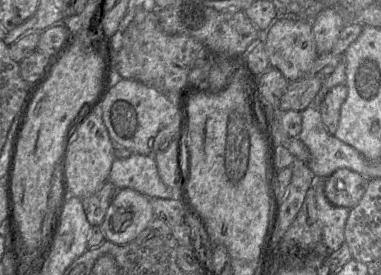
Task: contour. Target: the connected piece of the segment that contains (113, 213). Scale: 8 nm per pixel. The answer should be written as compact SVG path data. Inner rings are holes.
M124 188L117 190L99 227L105 240L123 245L134 240L153 218L149 198Z

